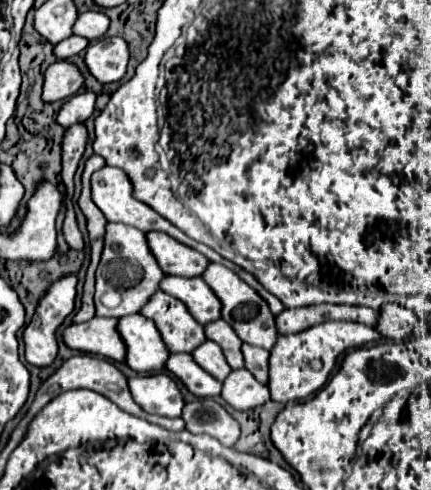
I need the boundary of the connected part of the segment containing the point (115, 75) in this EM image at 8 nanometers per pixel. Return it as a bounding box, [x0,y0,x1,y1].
[84,38,128,84]

